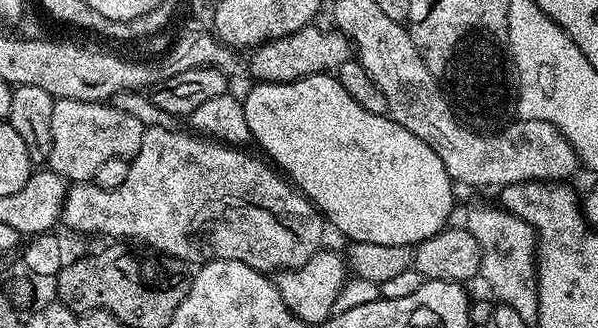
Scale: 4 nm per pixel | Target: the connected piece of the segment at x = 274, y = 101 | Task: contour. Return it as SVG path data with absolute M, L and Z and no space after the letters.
M315 73L290 83L269 81L253 86L242 97L246 127L250 127L252 141L260 144L261 154L272 156L271 164L283 170L287 180L315 205L325 222L348 237L349 242L415 247L422 239L430 239L430 235L439 233L449 224L454 182L446 167L442 167L442 159L438 159L430 145L406 131L406 127L393 121L391 116L358 107L335 76Z

